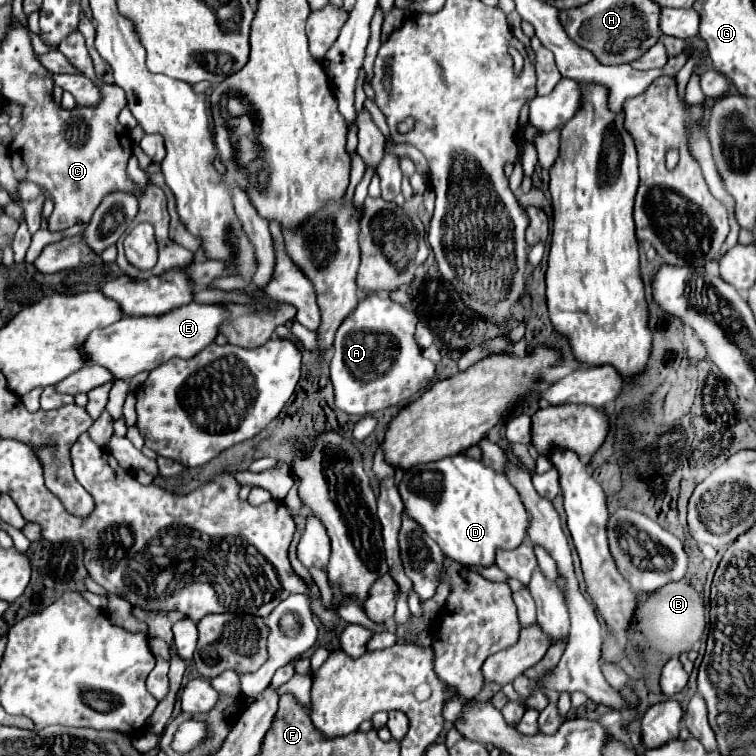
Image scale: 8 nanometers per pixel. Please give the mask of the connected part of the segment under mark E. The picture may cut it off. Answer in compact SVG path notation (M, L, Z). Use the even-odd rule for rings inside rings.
M190 303L158 317L122 317L120 321L96 329L80 345L80 353L90 365L100 365L116 379L132 379L140 371L152 371L172 357L188 359L200 353L218 335L220 323L228 319L228 311L220 305Z

